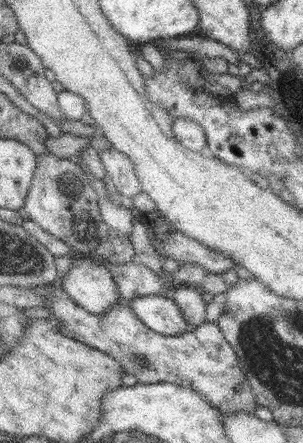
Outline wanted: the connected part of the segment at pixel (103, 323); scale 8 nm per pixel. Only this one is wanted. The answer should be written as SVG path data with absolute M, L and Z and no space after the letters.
M56 282L36 287L44 290L46 308L58 320L63 336L104 352L122 366L126 375L135 376L139 383L162 381L178 384L193 389L222 414L254 414L258 404L245 371L216 322L204 321L181 336L163 336L147 328L131 306L116 303L110 311L96 315L78 306Z

